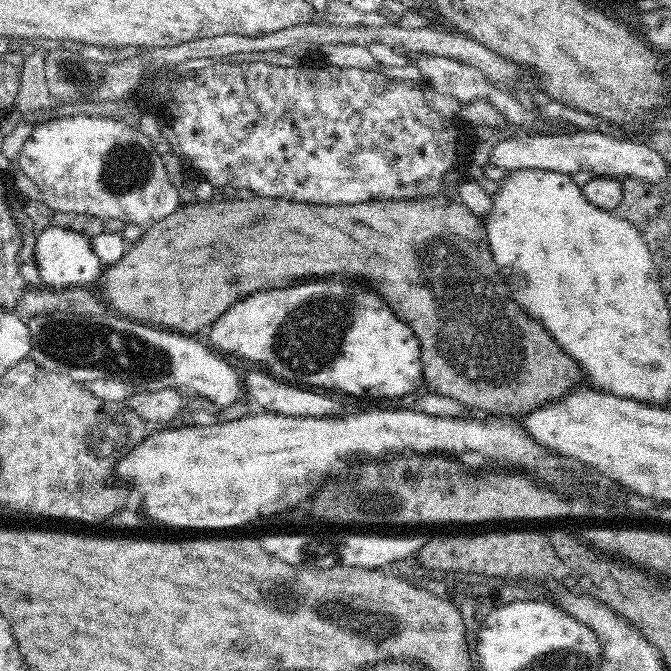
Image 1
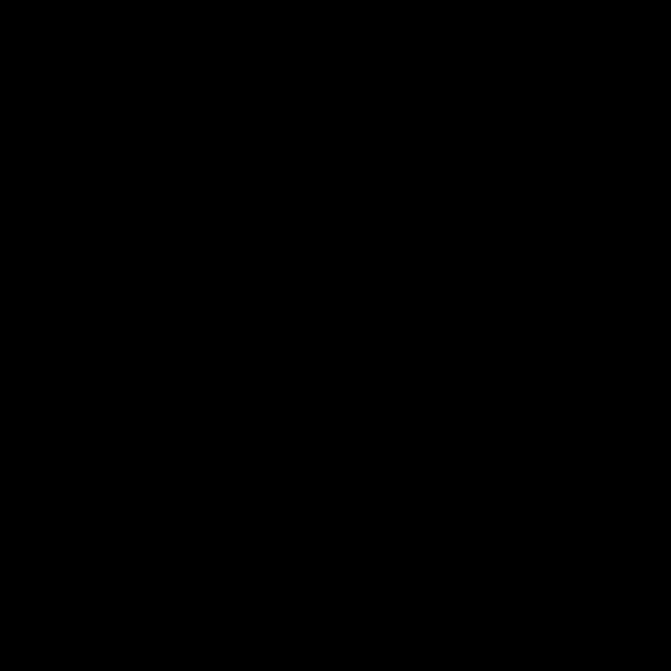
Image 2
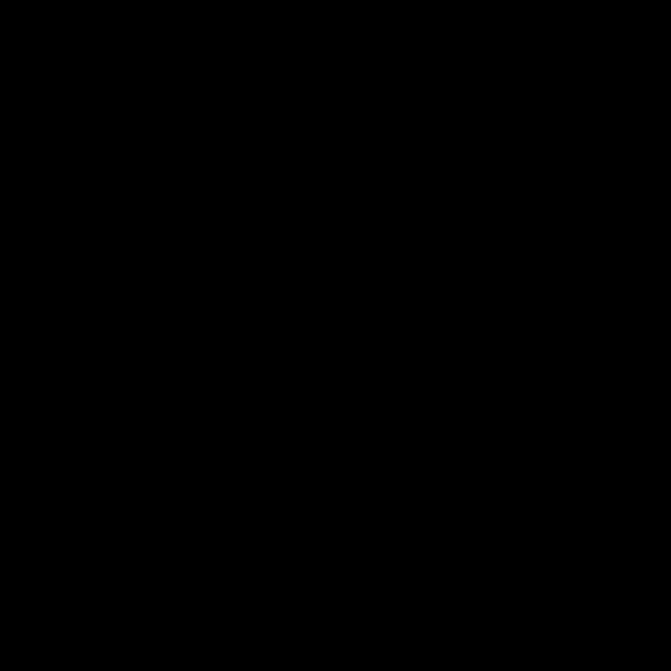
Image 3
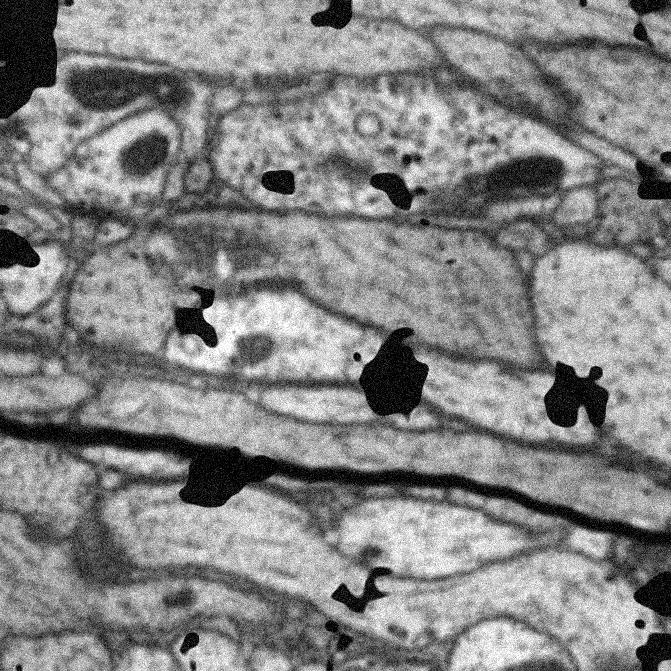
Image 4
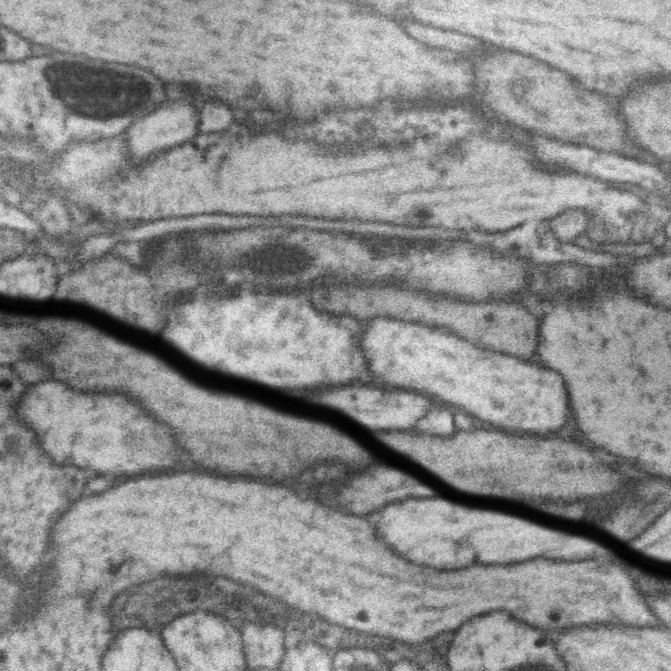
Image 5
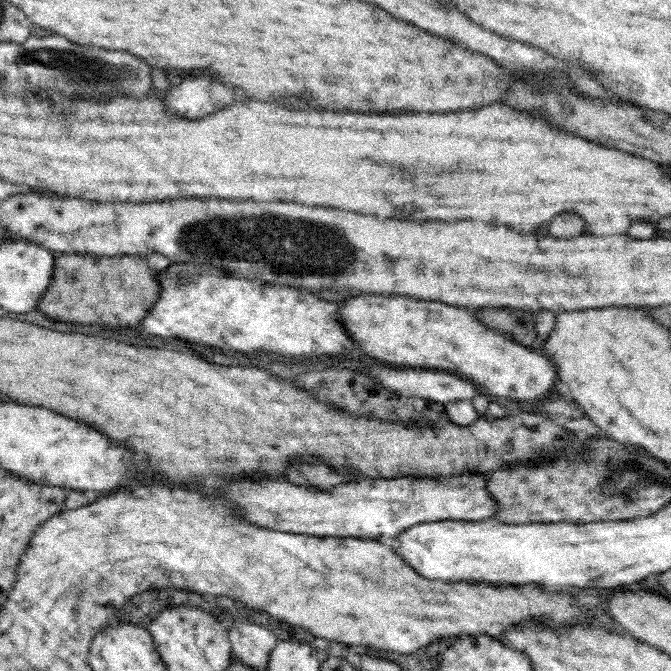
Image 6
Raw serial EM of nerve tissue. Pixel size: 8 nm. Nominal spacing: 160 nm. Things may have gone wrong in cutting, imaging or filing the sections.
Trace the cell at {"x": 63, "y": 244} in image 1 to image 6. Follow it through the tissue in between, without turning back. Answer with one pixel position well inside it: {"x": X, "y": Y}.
{"x": 16, "y": 275}

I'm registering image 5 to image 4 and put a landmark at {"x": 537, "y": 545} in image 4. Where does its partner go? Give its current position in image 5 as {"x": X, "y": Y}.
{"x": 541, "y": 539}

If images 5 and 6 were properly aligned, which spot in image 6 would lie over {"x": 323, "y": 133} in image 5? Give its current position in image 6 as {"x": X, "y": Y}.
{"x": 327, "y": 122}

